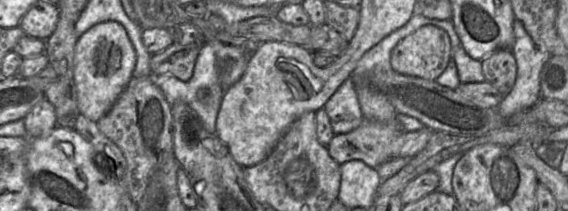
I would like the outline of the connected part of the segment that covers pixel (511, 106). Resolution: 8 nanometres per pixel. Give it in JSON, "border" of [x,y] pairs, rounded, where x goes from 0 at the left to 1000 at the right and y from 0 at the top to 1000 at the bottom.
{"border":[[[910,90],[903,109],[903,156],[905,199],[898,242],[908,284],[908,374],[900,431],[884,464],[875,507],[879,540],[891,569],[937,512],[949,479],[952,332],[968,275],[963,242],[954,242],[944,218]]]}

